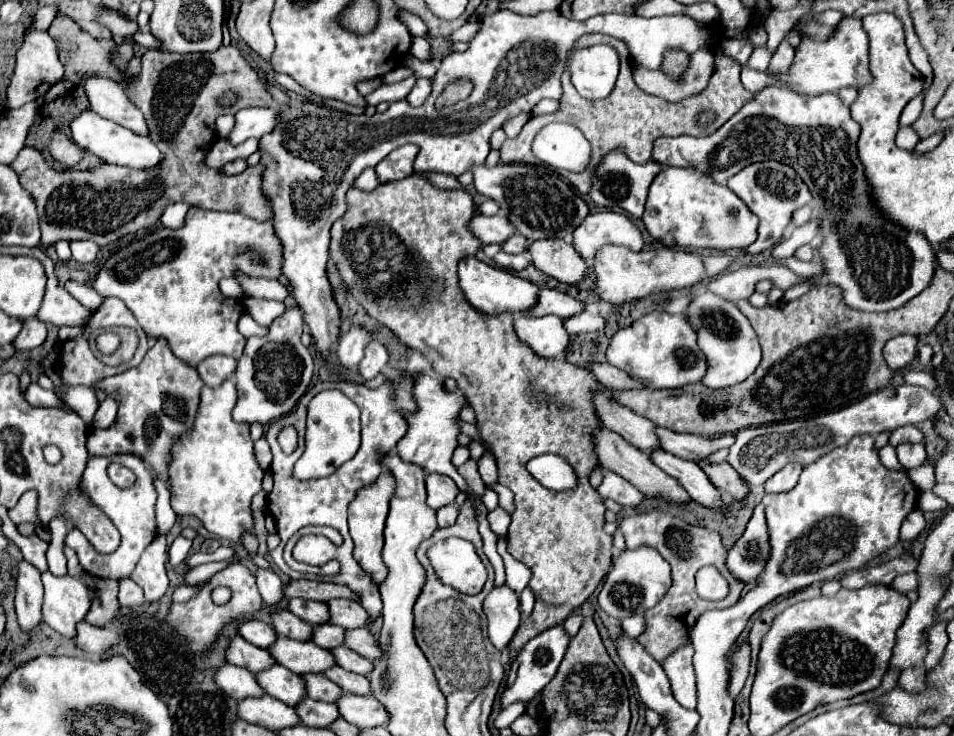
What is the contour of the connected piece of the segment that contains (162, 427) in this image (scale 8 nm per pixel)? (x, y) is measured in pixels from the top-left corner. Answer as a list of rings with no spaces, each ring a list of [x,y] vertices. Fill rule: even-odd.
[[[158,339],[152,349],[148,349],[146,357],[138,367],[132,367],[120,375],[100,379],[94,389],[102,389],[108,397],[118,403],[118,415],[112,427],[108,429],[92,429],[88,435],[88,453],[90,455],[116,455],[116,453],[132,453],[144,459],[144,465],[152,469],[152,473],[162,479],[166,489],[168,485],[168,463],[172,443],[186,435],[192,429],[198,403],[200,389],[204,387],[194,367],[188,367],[178,357],[172,355],[168,343]]]

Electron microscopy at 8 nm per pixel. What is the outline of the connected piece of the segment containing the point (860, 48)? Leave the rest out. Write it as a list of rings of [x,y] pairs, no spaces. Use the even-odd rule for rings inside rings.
[[[842,19],[836,35],[826,43],[816,43],[814,39],[802,39],[796,49],[796,61],[788,75],[776,75],[792,85],[792,91],[806,95],[820,95],[838,91],[842,87],[866,87],[872,81],[872,73],[868,73],[868,35],[862,27],[860,19]]]

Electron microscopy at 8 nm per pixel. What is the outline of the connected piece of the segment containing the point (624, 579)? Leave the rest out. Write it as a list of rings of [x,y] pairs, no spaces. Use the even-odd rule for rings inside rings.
[[[648,547],[626,549],[622,555],[618,555],[612,561],[610,573],[606,575],[602,591],[598,593],[598,603],[608,615],[612,615],[620,621],[630,615],[644,615],[644,611],[652,609],[656,603],[660,603],[660,599],[666,595],[670,583],[672,583],[670,567],[658,551],[652,551]]]

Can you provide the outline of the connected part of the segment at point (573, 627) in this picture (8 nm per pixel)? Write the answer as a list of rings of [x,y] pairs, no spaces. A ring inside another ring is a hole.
[[[572,613],[572,615],[568,615],[568,617],[566,617],[566,621],[562,623],[562,627],[564,627],[564,629],[568,629],[568,631],[572,633],[572,637],[578,633],[580,625],[582,625],[582,615],[580,615],[580,613]]]

